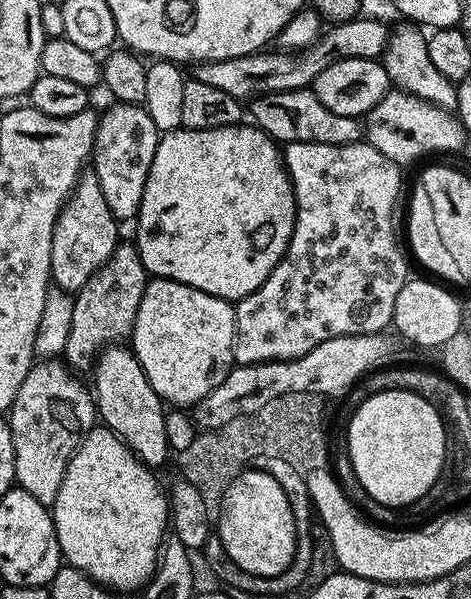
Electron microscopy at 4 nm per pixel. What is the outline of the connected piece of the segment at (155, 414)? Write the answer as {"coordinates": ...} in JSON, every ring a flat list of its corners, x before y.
{"coordinates":[[105,346,94,359,94,402,99,418,103,426,109,431,115,431,144,463,153,469,159,469,167,455,170,455,164,432,165,404,160,395,154,393,131,346,112,346]]}

